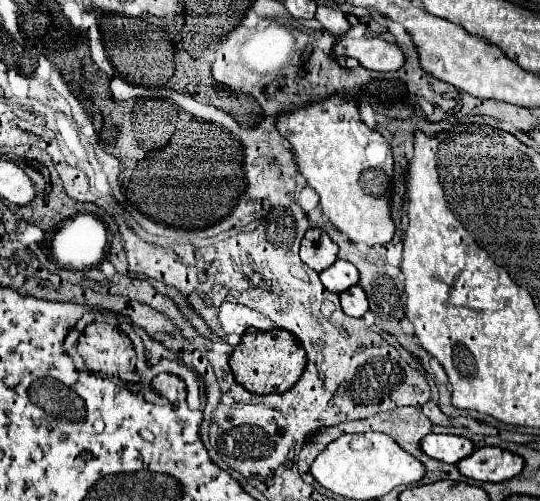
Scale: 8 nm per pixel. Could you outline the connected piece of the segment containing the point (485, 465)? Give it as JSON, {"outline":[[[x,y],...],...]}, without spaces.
{"outline":[[[486,446],[486,448],[476,448],[468,458],[456,464],[460,474],[482,480],[482,482],[504,482],[522,472],[522,458],[496,448],[496,446]]]}

